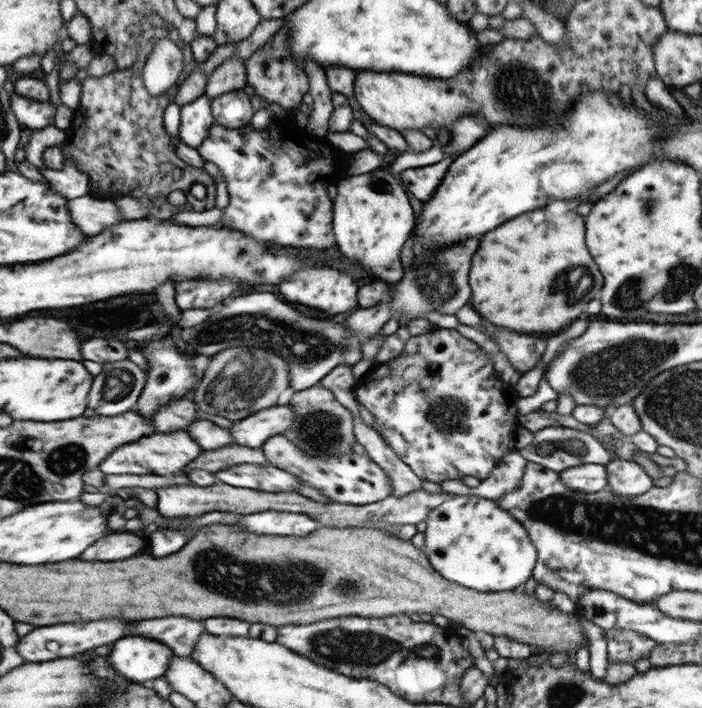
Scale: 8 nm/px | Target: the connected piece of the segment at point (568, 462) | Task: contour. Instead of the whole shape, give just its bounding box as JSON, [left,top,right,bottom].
[517,427,614,474]

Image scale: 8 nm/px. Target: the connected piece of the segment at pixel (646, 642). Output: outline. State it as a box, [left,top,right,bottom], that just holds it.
[605,629,657,662]

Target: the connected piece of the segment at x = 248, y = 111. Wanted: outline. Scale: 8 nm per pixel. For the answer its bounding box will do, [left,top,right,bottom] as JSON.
[211,89,255,129]

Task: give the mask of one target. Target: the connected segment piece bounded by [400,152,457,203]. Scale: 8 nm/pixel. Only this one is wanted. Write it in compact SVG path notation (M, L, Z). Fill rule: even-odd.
M456 153L449 154L447 158L436 164L403 170L400 178L402 178L404 186L408 188L408 192L424 203L429 201L430 197L436 192L436 188L440 186L446 169L457 157L455 156Z

